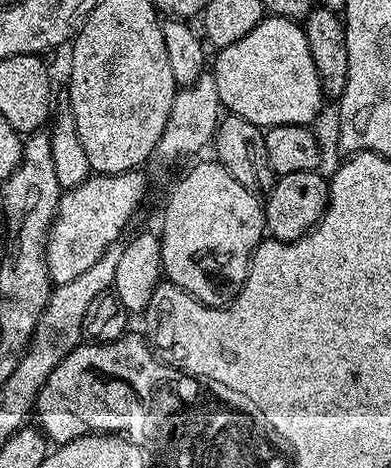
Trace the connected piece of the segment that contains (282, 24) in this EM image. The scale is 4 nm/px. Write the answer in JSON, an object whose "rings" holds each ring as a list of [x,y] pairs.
{"rings":[[[264,16],[263,21],[257,23],[249,35],[245,35],[245,39],[237,39],[237,43],[229,43],[229,47],[214,54],[213,72],[220,106],[228,114],[245,119],[264,130],[272,129],[274,125],[310,126],[311,120],[323,109],[325,94],[321,79],[317,75],[313,55],[309,55],[309,39],[298,20]]]}

